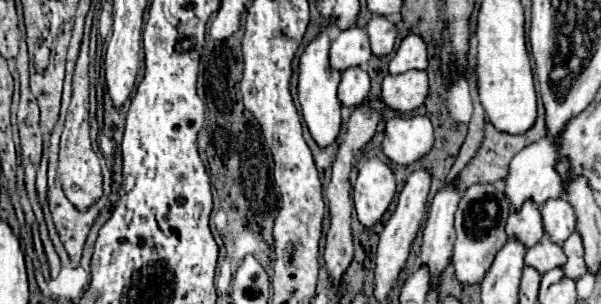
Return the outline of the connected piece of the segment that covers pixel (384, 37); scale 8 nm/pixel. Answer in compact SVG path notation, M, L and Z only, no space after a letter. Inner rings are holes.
M373 16L367 22L367 32L371 38L371 50L375 56L385 56L393 50L397 28L387 16Z

